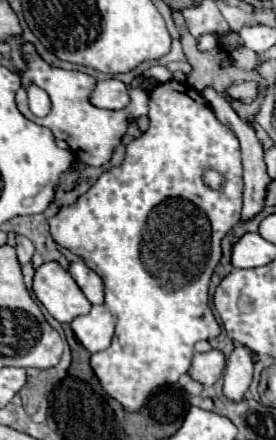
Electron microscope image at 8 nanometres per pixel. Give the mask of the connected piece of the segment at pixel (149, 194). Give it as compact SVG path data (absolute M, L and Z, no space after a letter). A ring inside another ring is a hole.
M166 81L160 83L154 91L150 91L150 127L148 131L144 131L142 137L134 139L128 147L126 147L126 159L120 167L112 167L110 171L106 171L74 205L70 207L62 207L52 219L50 219L50 231L54 241L72 251L74 255L78 255L92 271L96 271L102 281L104 281L104 307L110 309L116 317L116 333L112 339L112 345L106 351L98 351L92 355L90 365L104 389L106 395L110 395L112 399L116 399L126 411L130 413L138 413L144 403L150 399L152 391L164 385L172 385L178 381L178 377L182 373L186 373L190 369L190 361L194 355L194 345L200 339L212 339L220 335L220 325L216 323L210 307L208 307L208 285L210 285L210 275L214 271L214 267L218 265L220 257L222 257L222 249L220 249L220 239L240 221L242 215L242 161L240 161L240 145L238 139L234 137L234 133L230 133L214 115L214 111L210 109L208 101L188 83L178 83L178 81ZM206 169L214 169L224 177L224 183L220 189L210 189L204 183L204 171Z

